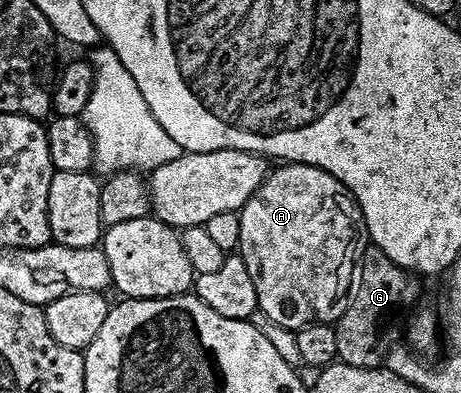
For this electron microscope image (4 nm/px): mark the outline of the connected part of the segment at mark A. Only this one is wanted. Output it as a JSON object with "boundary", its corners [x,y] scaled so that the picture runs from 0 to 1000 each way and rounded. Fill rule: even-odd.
{"boundary":[[[620,415],[594,422],[575,458],[544,491],[518,539],[523,570],[518,573],[518,613],[523,616],[518,646],[536,674],[536,695],[544,695],[544,715],[553,715],[553,746],[557,748],[557,779],[597,827],[614,827],[629,837],[651,837],[664,832],[668,822],[709,822],[720,824],[740,809],[748,794],[748,774],[757,756],[757,735],[766,728],[766,672],[770,667],[770,636],[766,639],[766,616],[774,608],[774,585],[781,590],[787,578],[783,534],[768,511],[766,494],[748,478],[718,440],[709,440],[690,425],[677,425],[664,415]]]}

